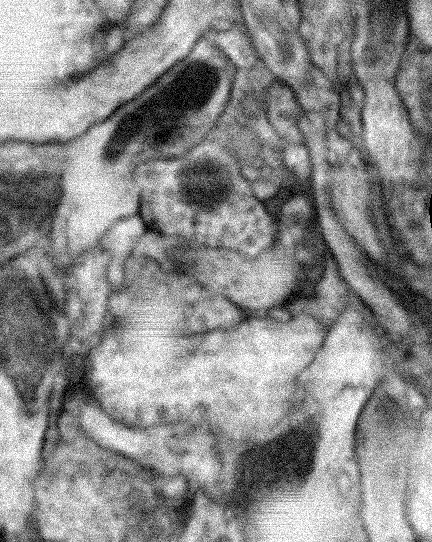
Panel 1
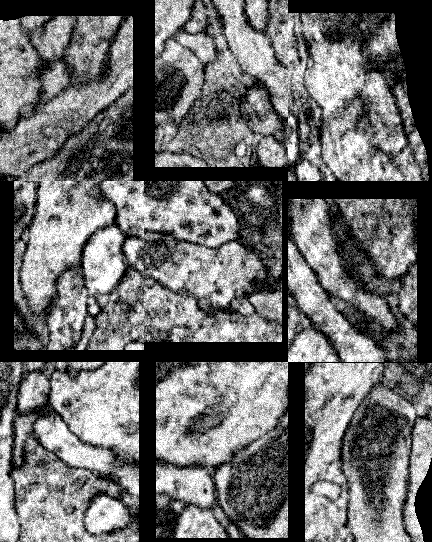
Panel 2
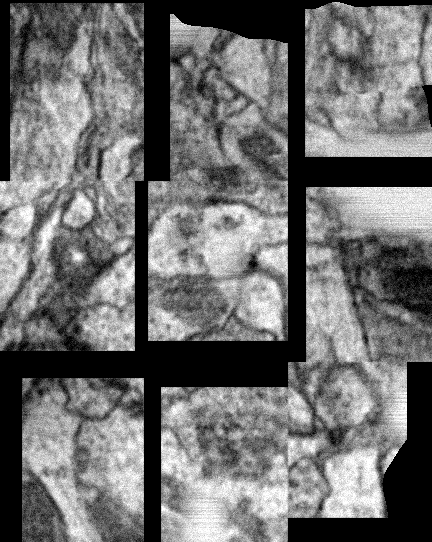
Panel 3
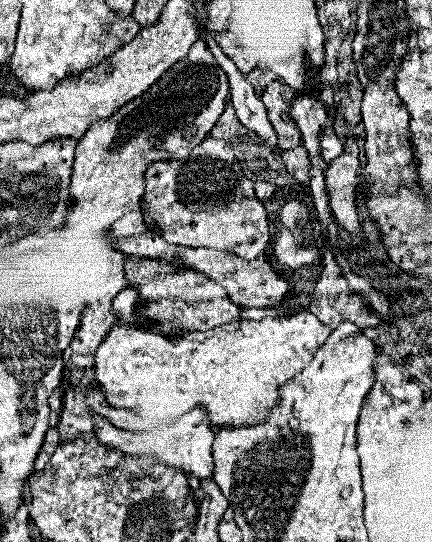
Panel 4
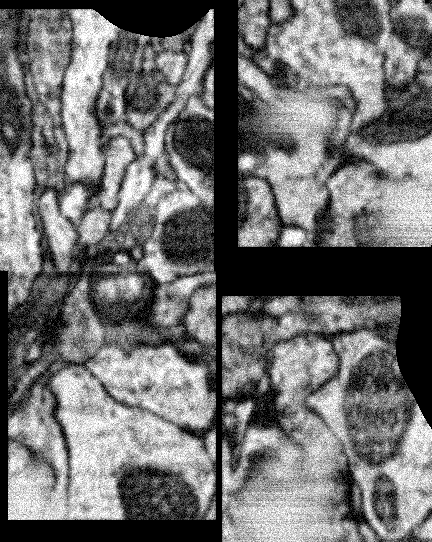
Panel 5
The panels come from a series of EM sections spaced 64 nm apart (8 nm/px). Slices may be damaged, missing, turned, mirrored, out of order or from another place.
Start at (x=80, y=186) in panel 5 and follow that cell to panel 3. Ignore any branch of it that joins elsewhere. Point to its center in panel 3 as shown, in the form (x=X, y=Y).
(x=17, y=224)

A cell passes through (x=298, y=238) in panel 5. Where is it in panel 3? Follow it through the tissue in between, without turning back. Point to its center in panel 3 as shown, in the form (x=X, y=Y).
(x=261, y=306)

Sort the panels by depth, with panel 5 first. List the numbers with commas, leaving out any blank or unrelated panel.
5, 4, 1, 2, 3

